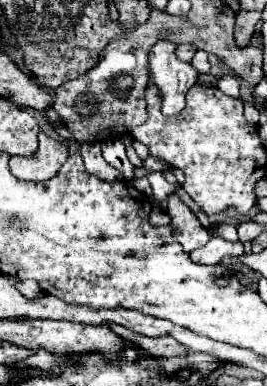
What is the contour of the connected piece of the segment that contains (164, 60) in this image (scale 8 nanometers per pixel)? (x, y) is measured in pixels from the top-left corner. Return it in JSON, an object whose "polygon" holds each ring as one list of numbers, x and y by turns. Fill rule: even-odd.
{"polygon":[[157,40,149,52,149,78,163,92,163,114,179,114,185,108,185,92,199,80,199,72,181,62,175,48,169,40]]}

